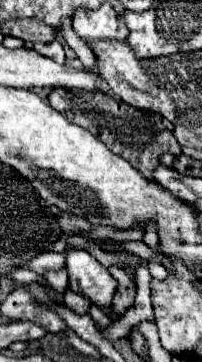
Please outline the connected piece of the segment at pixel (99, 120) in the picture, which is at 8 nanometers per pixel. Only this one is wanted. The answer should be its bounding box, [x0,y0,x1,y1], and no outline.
[48,88,180,180]

